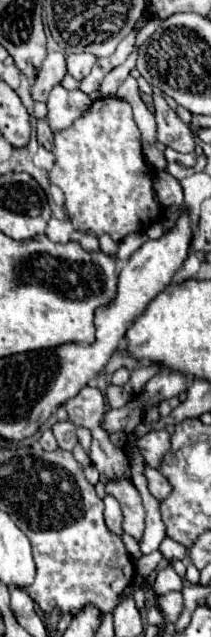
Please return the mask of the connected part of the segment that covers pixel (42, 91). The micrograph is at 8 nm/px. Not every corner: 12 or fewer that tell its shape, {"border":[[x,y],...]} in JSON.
{"border":[[51,51],[31,87],[35,101],[67,75],[65,55]]}

